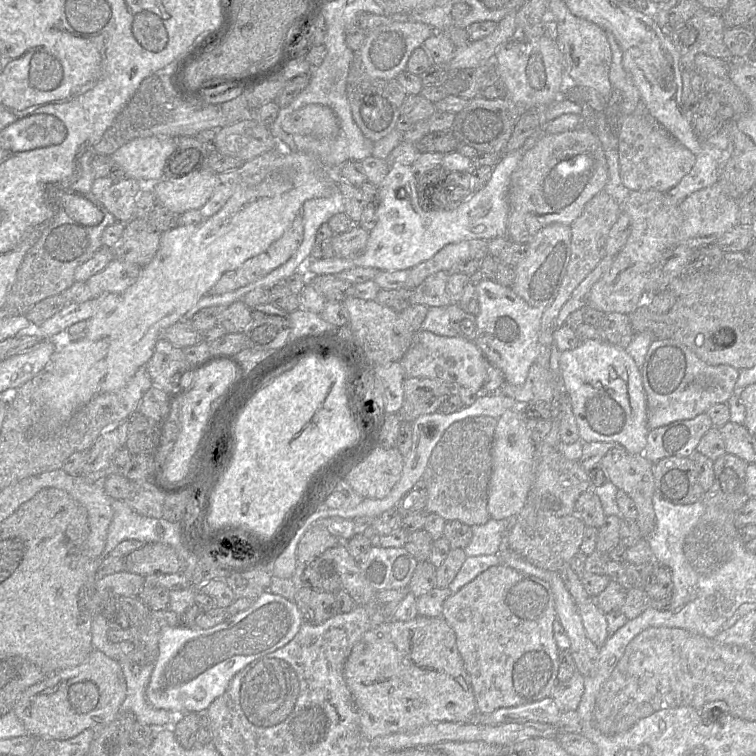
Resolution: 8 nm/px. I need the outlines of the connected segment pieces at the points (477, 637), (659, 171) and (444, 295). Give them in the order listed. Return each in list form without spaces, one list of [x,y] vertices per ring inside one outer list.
[[[504,564],[490,567],[445,600],[442,617],[455,633],[458,651],[471,680],[478,715],[551,697],[558,684],[559,649],[553,631],[557,620],[555,600],[546,581]]]
[[[648,115],[622,116],[617,127],[619,173],[623,185],[631,192],[655,190],[666,193],[690,172],[696,156]]]
[[[437,272],[427,277],[411,290],[410,304],[424,304],[427,307],[447,307],[450,304],[446,286],[449,273]]]

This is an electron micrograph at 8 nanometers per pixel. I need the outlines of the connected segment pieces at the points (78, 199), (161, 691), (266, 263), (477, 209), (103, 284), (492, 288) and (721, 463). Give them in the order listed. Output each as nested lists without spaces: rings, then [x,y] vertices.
[[[68,187],[66,191],[56,191],[54,194],[57,209],[63,210],[76,222],[85,226],[98,225],[103,220],[103,213],[87,198],[80,194],[71,193]]]
[[[266,590],[252,605],[222,623],[207,629],[175,626],[164,629],[158,641],[158,655],[146,689],[148,702],[157,709],[170,711],[176,716],[205,713],[210,704],[225,693],[232,678],[257,658],[283,647],[298,632],[302,624],[301,613],[294,600]]]
[[[299,214],[284,232],[261,254],[246,260],[239,268],[224,273],[209,294],[220,295],[246,286],[284,264],[303,241],[304,223]]]
[[[541,127],[524,143],[521,149],[503,153],[493,167],[488,183],[453,210],[425,211],[418,202],[416,179],[412,166],[393,164],[378,186],[377,223],[369,233],[364,252],[354,259],[316,260],[310,259],[305,265],[309,276],[335,275],[356,267],[376,268],[380,271],[411,269],[431,259],[443,247],[472,239],[490,240],[507,236],[508,189],[512,173],[523,155],[530,150],[542,135]]]
[[[112,259],[102,271],[85,282],[95,297],[107,293],[122,293],[136,281],[141,268],[134,263]]]
[[[480,270],[475,288],[479,313],[474,342],[488,362],[502,371],[506,382],[522,386],[540,353],[539,333],[544,310],[530,306],[511,287],[482,278]]]
[[[727,453],[714,461],[714,483],[701,500],[705,505],[705,513],[683,543],[687,562],[700,576],[717,572],[731,558],[734,541],[740,539],[739,528],[734,519],[736,513],[750,499],[745,491],[747,466],[743,459]]]

